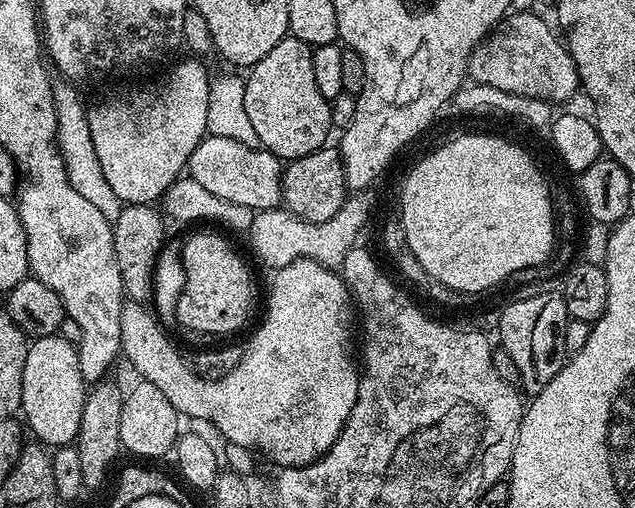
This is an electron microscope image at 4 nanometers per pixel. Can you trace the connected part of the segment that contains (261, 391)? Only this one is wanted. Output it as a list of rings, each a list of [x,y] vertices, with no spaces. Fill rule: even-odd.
[[[297,259],[288,265],[277,268],[274,284],[270,287],[270,300],[266,303],[266,316],[262,319],[262,324],[254,331],[254,336],[250,340],[245,340],[242,356],[240,357],[240,365],[236,365],[236,369],[232,369],[232,373],[228,373],[219,379],[205,379],[199,375],[195,375],[193,371],[188,369],[187,360],[182,359],[182,355],[176,348],[170,344],[170,339],[166,336],[167,328],[156,318],[155,312],[148,309],[145,311],[143,304],[138,301],[123,302],[120,309],[120,341],[122,342],[122,355],[127,359],[136,370],[139,371],[141,378],[147,383],[156,385],[156,389],[160,389],[160,393],[164,393],[164,397],[168,397],[168,401],[172,401],[172,409],[178,411],[179,416],[186,417],[191,415],[194,419],[203,419],[206,423],[211,423],[226,443],[235,443],[244,449],[262,455],[272,462],[278,463],[279,468],[284,467],[303,467],[309,463],[315,463],[328,448],[333,445],[340,437],[340,433],[344,429],[344,425],[348,421],[348,417],[352,413],[352,409],[356,405],[356,397],[358,396],[358,381],[360,378],[360,367],[356,362],[356,343],[350,340],[350,307],[352,311],[352,296],[346,288],[341,274],[337,270],[328,268],[322,263],[317,263],[311,259]]]

